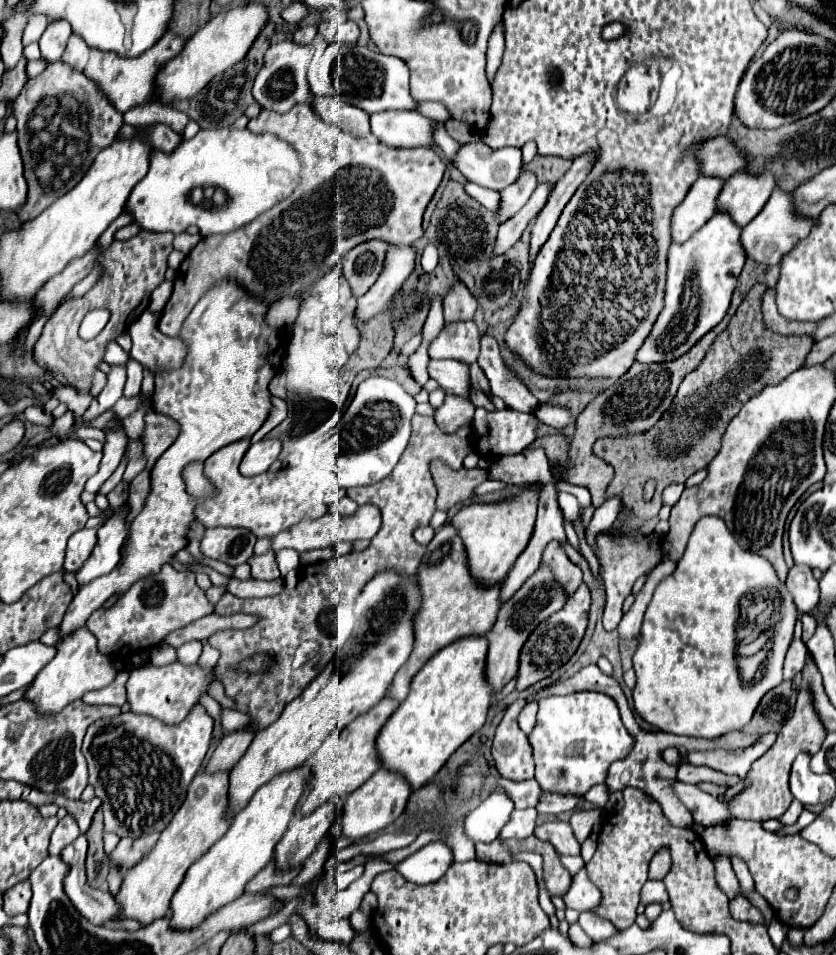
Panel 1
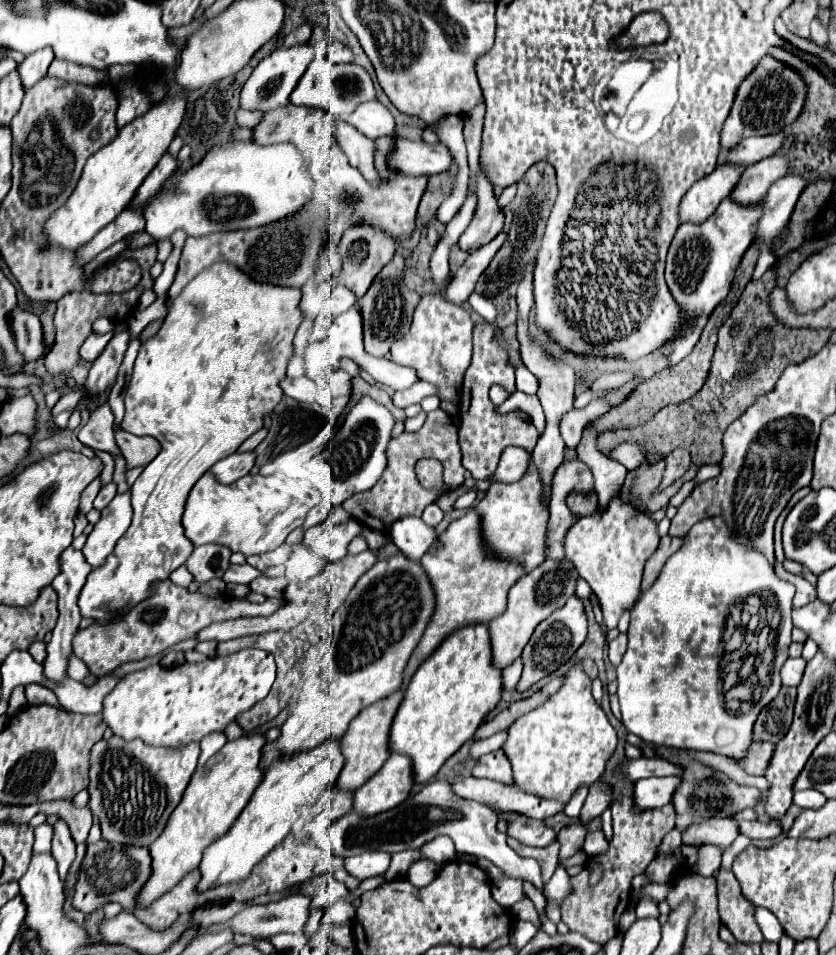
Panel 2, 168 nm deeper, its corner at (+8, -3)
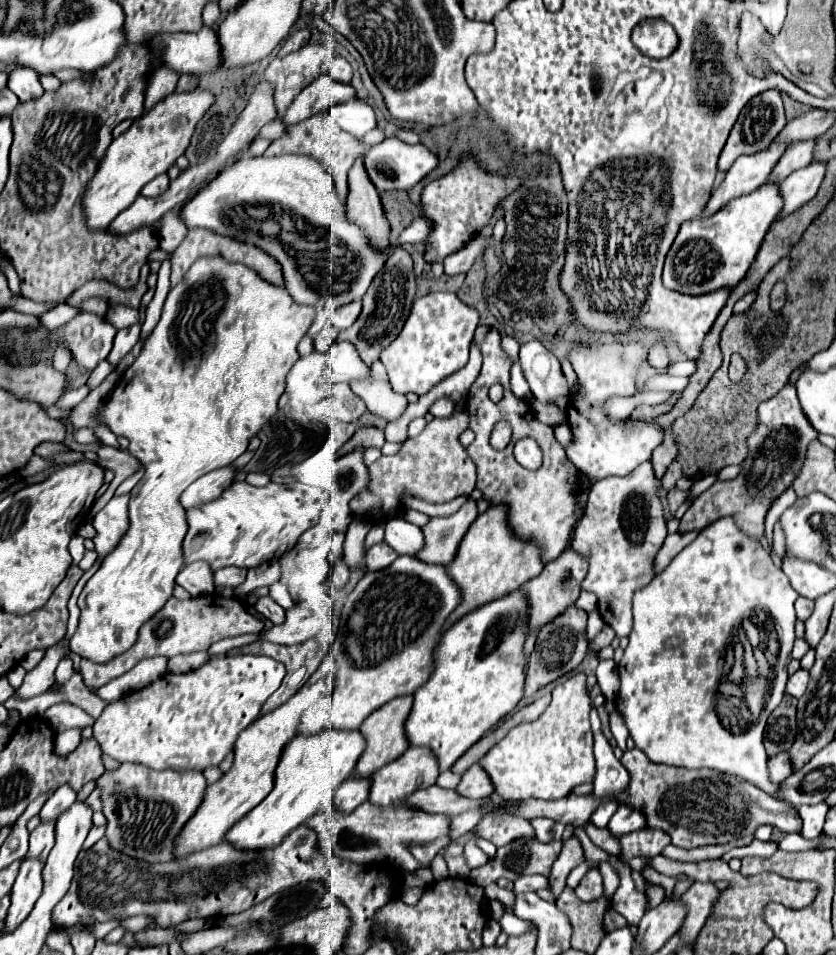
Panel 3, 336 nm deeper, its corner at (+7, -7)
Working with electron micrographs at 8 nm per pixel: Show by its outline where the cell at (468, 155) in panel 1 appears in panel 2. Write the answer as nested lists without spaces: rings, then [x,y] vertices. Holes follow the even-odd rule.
[[[394,138],[392,154],[388,154],[386,164],[392,172],[404,176],[432,176],[448,170],[452,164],[452,156],[444,144]]]

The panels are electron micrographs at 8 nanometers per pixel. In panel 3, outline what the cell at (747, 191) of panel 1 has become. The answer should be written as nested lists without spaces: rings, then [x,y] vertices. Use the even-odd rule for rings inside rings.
[[[809,140],[809,142],[797,142],[797,144],[789,146],[785,150],[785,154],[779,158],[779,162],[775,164],[775,168],[771,170],[769,182],[781,182],[791,172],[809,166],[813,162],[813,146],[815,146],[813,140]]]

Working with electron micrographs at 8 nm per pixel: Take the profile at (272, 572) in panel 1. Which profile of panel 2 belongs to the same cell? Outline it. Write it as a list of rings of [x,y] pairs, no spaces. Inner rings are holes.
[[[260,576],[250,584],[250,588],[254,592],[264,594],[266,598],[280,598],[280,600],[284,600],[286,586],[288,586],[288,582],[284,578],[266,578],[266,576]]]

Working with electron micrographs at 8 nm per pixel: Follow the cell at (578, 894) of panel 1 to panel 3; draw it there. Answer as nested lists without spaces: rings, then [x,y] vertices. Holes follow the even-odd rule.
[[[521,876],[515,880],[515,892],[527,892],[527,890],[551,890],[547,876]]]

